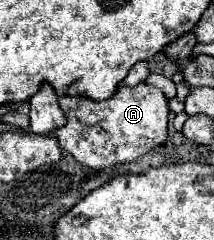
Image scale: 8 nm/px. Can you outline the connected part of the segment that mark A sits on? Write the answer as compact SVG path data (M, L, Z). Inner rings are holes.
M140 83L136 87L122 85L118 87L116 95L106 101L92 101L88 97L60 97L60 107L68 119L68 123L60 129L56 129L56 137L60 141L60 147L68 151L78 163L90 167L90 169L106 169L116 163L130 163L136 161L140 155L148 153L154 147L160 147L168 141L168 99L164 93L156 87L150 87L146 83Z

